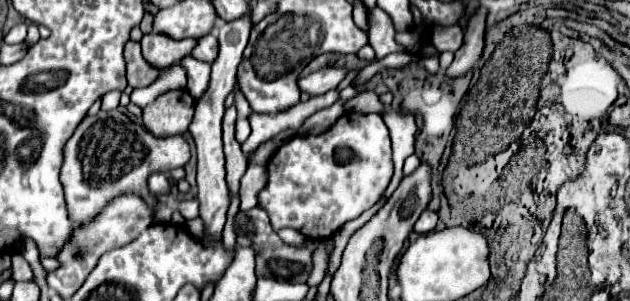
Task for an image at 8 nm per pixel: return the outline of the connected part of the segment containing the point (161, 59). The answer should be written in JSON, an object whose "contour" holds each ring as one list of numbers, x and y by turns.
{"contour":[[149,33,141,39,141,49,145,61,153,69,167,69,173,63,179,63,183,57,191,55,193,47,197,45,197,39,187,38,174,40,160,33]]}

